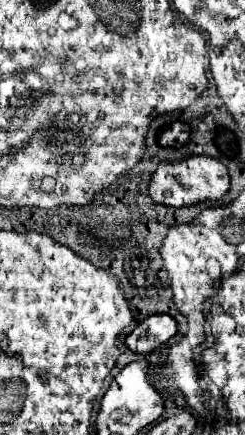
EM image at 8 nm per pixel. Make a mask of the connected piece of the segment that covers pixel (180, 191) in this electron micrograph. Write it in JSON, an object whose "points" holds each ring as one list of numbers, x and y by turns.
{"points":[[189,157,179,163,159,165,149,185,149,195,153,197,153,201,169,207,197,205,207,199,219,201,227,191,229,191,229,171,221,161,213,157]]}

